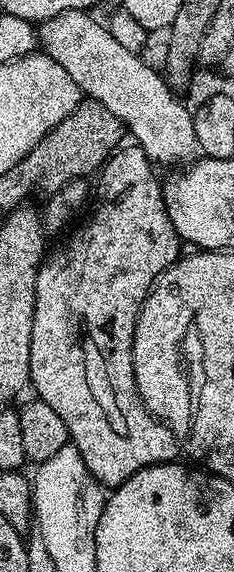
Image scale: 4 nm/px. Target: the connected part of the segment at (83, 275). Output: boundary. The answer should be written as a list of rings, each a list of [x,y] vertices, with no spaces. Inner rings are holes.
[[[137,144],[119,148],[110,154],[105,162],[106,174],[102,177],[102,190],[98,193],[98,206],[90,217],[90,222],[83,227],[82,233],[74,233],[70,237],[70,245],[58,249],[49,254],[43,260],[42,266],[36,275],[36,315],[32,319],[32,359],[30,360],[30,385],[35,389],[37,400],[48,403],[60,419],[64,419],[64,427],[68,427],[70,440],[80,451],[84,459],[86,469],[94,476],[95,482],[103,487],[117,487],[125,485],[129,477],[134,477],[136,471],[151,467],[165,467],[177,462],[180,457],[180,443],[176,435],[158,420],[142,402],[142,396],[138,393],[138,383],[134,378],[134,332],[138,322],[138,313],[142,310],[142,302],[150,293],[150,288],[157,281],[160,274],[169,265],[174,264],[180,256],[180,238],[177,231],[172,227],[172,219],[166,210],[166,199],[163,186],[158,185],[158,177],[154,174],[155,166],[146,157],[145,151],[139,149]]]

